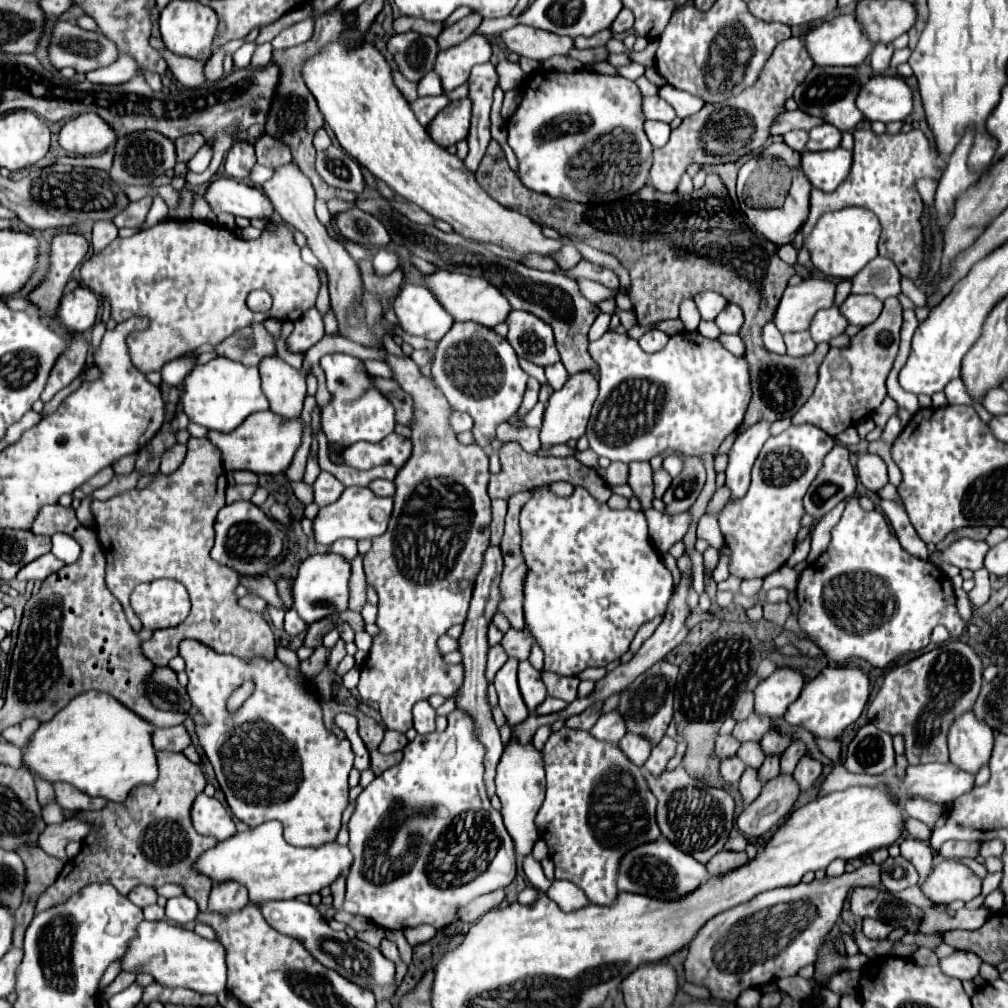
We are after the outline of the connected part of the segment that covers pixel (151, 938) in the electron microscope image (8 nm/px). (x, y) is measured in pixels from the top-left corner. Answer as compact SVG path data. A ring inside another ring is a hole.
M166 921L140 923L138 937L130 943L126 955L122 957L122 969L150 973L166 987L186 987L202 995L218 995L226 991L226 961L222 945Z

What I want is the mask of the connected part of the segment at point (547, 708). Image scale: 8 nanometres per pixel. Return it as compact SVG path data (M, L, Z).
M546 697L536 713L538 715L548 715L548 713L554 713L554 711L562 711L562 707L566 707L566 703L562 703L562 701L554 699L554 697Z

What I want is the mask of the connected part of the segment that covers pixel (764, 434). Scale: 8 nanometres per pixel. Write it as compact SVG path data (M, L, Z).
M756 423L744 433L738 435L734 441L730 453L728 453L728 469L726 469L726 487L730 489L730 499L742 499L750 485L750 471L752 465L764 445L764 441L770 437L768 431L770 423Z

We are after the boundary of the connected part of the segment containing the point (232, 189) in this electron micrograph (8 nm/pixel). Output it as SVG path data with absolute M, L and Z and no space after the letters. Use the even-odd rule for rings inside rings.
M234 179L212 181L204 199L208 201L214 213L218 213L220 209L232 215L242 215L246 219L254 217L272 219L274 215L274 205L270 203L270 199L266 199L266 195L260 189Z

